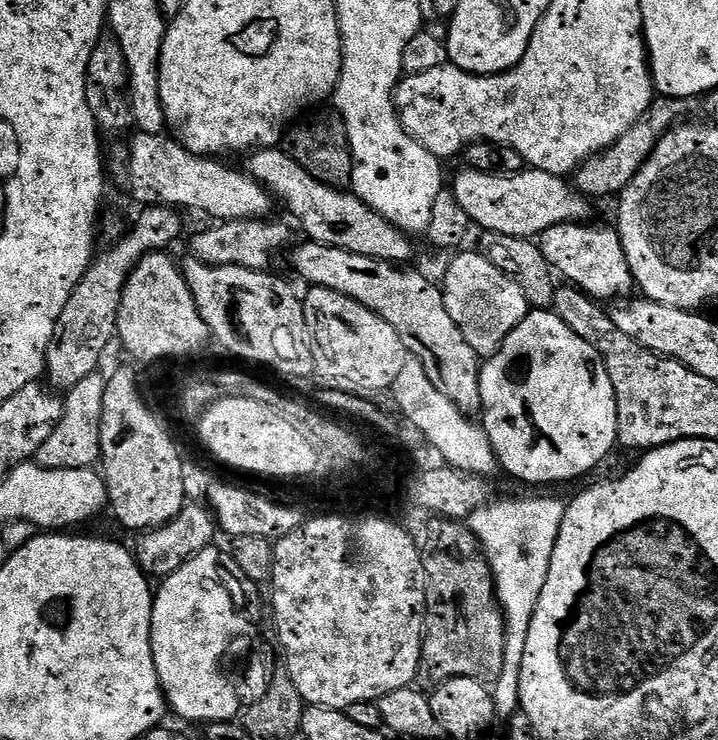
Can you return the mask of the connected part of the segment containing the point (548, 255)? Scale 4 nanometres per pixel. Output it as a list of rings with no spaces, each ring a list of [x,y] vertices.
[[[593,222],[559,224],[550,226],[539,238],[538,243],[546,262],[557,273],[565,276],[569,285],[575,286],[597,302],[628,298],[633,295],[634,285],[626,254],[622,250],[620,233],[615,227],[599,228]]]

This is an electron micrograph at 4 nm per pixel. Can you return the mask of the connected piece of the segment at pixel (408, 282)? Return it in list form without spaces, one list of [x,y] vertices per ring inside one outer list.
[[[303,243],[296,249],[293,247],[291,252],[293,251],[292,264],[296,267],[297,274],[305,280],[305,285],[334,290],[366,306],[374,314],[390,322],[390,326],[394,326],[394,330],[398,330],[398,334],[404,339],[404,346],[409,353],[424,364],[430,382],[434,382],[434,386],[438,386],[438,390],[442,390],[442,394],[446,394],[446,398],[450,398],[450,402],[454,402],[467,416],[476,418],[481,415],[480,370],[482,360],[476,355],[474,346],[466,342],[462,330],[458,330],[458,325],[454,323],[454,318],[450,318],[450,310],[446,310],[444,294],[439,283],[431,284],[422,273],[415,272],[412,266],[391,264],[385,260],[366,258],[362,254],[350,254],[350,250],[338,250],[334,246],[325,244]]]

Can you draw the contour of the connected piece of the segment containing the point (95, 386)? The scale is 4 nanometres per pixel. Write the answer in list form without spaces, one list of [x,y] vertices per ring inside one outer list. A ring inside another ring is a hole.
[[[97,370],[86,374],[78,386],[67,389],[63,397],[64,413],[54,426],[54,434],[42,442],[42,446],[36,451],[35,463],[50,470],[78,470],[90,468],[101,463],[100,443],[102,442],[102,398],[106,398],[106,386],[108,381],[105,373]]]

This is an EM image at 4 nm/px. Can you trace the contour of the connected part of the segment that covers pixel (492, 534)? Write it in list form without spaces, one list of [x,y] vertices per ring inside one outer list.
[[[536,496],[533,500],[495,500],[470,517],[470,527],[484,548],[496,583],[496,599],[504,611],[506,659],[502,662],[502,674],[498,674],[491,689],[497,717],[507,722],[520,712],[526,634],[530,634],[530,618],[534,618],[538,598],[542,598],[542,586],[546,586],[546,574],[550,574],[550,558],[554,558],[554,546],[558,542],[558,530],[562,530],[566,504],[565,501],[547,500],[544,496]]]

